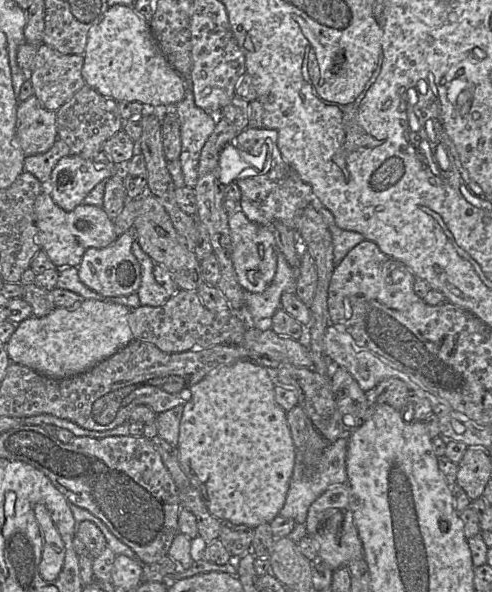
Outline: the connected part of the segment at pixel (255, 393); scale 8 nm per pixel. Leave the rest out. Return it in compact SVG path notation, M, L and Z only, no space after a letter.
M239 360L235 363L216 368L192 387L191 399L184 404L179 425L177 444L181 468L190 480L207 506L210 514L218 520L227 520L234 525L247 525L254 528L263 523L270 523L283 507L293 474L296 447L287 422L287 412L276 402L274 374L267 368L250 360Z

